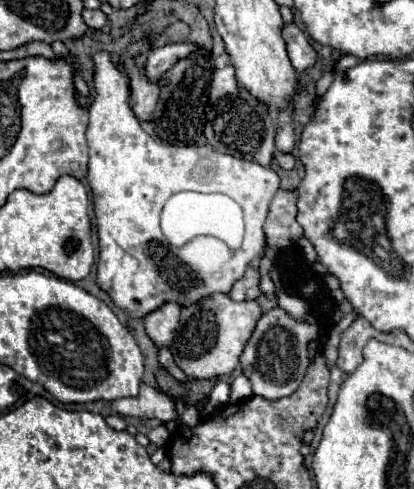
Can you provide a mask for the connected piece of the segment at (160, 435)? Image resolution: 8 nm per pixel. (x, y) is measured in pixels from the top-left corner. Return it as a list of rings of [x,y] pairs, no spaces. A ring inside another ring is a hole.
[[[160,425],[160,427],[156,427],[156,429],[152,429],[148,433],[148,439],[150,439],[150,443],[154,443],[158,447],[164,447],[166,441],[170,439],[170,433],[168,433],[168,429],[164,425]]]

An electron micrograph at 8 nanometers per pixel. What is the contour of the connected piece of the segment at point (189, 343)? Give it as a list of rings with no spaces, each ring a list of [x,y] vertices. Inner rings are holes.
[[[214,293],[208,299],[198,301],[192,307],[182,309],[180,327],[176,339],[170,347],[178,367],[194,379],[214,379],[220,375],[230,375],[240,367],[240,353],[250,339],[262,311],[256,301],[236,303],[224,293]]]

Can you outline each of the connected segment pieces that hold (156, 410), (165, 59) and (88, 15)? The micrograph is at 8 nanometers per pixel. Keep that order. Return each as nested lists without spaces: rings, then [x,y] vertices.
[[[146,383],[140,385],[138,397],[126,397],[126,399],[116,399],[110,403],[110,407],[118,415],[130,415],[130,417],[154,417],[160,421],[170,421],[176,417],[174,409],[174,399],[168,395],[150,389]]]
[[[174,43],[174,45],[166,45],[160,49],[152,49],[148,59],[146,59],[146,73],[150,81],[158,81],[176,61],[190,57],[192,51],[200,49],[198,43]]]
[[[84,9],[82,11],[82,19],[88,27],[92,29],[102,29],[104,27],[104,13],[102,11],[92,11],[92,9]]]

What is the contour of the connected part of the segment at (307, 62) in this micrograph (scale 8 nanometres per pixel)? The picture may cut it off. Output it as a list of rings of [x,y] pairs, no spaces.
[[[292,23],[292,25],[286,25],[284,31],[282,31],[284,39],[286,39],[286,45],[288,45],[288,55],[290,55],[290,61],[292,65],[302,73],[306,69],[310,69],[314,63],[316,63],[316,51],[314,47],[310,45],[310,41],[306,39],[306,35]]]

